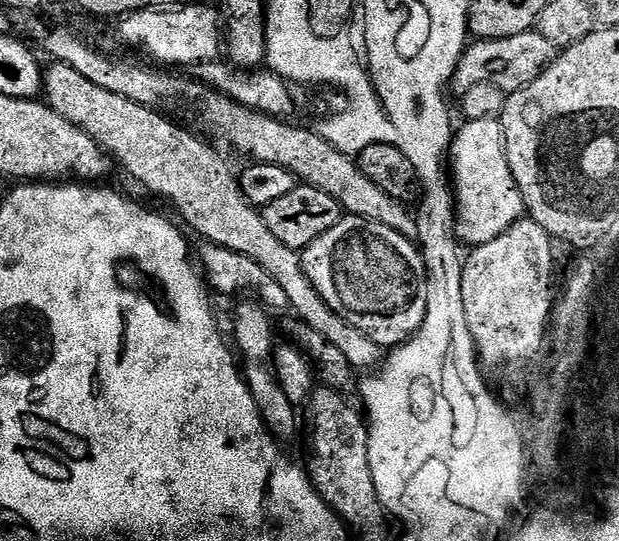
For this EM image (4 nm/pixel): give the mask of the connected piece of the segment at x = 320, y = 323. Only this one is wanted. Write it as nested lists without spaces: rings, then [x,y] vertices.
[[[55,62],[49,65],[44,72],[42,89],[42,96],[46,103],[58,114],[62,114],[66,122],[74,122],[74,126],[86,130],[86,134],[90,134],[90,138],[94,138],[100,148],[112,156],[119,167],[121,164],[146,191],[169,200],[184,215],[183,223],[189,229],[192,227],[201,236],[199,238],[201,241],[217,244],[226,250],[234,250],[258,262],[258,266],[262,266],[262,270],[266,270],[266,274],[270,274],[270,278],[274,278],[274,282],[278,282],[286,290],[288,308],[296,311],[295,315],[299,319],[314,330],[318,330],[318,334],[323,334],[333,346],[338,346],[338,351],[348,359],[350,366],[358,370],[372,367],[375,369],[385,359],[385,349],[381,348],[378,342],[374,342],[374,338],[362,334],[358,326],[350,326],[350,322],[346,322],[338,314],[334,314],[330,306],[326,306],[322,294],[314,290],[314,282],[306,278],[301,253],[278,242],[278,237],[270,230],[270,226],[266,226],[261,209],[254,207],[240,193],[237,173],[235,171],[232,173],[231,166],[211,148],[213,145],[207,139],[199,140],[194,133],[179,128],[174,121],[167,120],[168,116],[163,111],[147,108],[138,102],[130,102],[130,98],[122,98],[122,94],[110,94],[110,90],[102,90],[102,86],[94,86],[94,82],[82,78],[82,74],[78,74],[78,70],[70,66]]]

